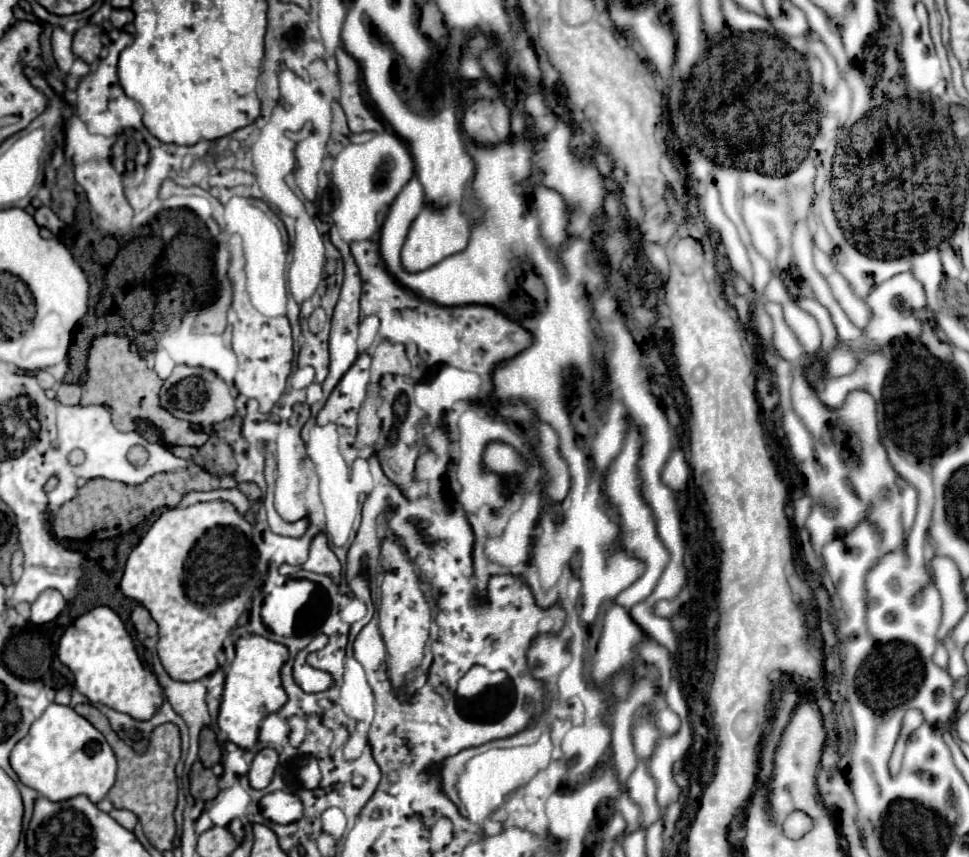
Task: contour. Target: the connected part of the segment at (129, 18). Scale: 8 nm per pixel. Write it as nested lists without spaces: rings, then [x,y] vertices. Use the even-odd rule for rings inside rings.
[[[127,8],[127,10],[113,10],[111,12],[111,24],[115,26],[115,28],[123,28],[125,24],[129,24],[129,22],[133,22],[133,12]]]

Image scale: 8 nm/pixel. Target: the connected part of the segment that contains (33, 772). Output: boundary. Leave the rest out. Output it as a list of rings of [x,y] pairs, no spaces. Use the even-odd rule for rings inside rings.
[[[49,704],[33,722],[29,734],[13,748],[11,768],[25,786],[31,786],[51,802],[85,794],[97,804],[113,788],[117,776],[117,760],[105,736],[71,706],[59,704]]]

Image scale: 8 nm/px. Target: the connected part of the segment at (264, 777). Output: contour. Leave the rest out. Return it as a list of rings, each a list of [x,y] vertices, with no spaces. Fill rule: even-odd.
[[[263,748],[261,752],[257,752],[251,770],[247,774],[251,788],[265,788],[275,774],[275,766],[277,766],[277,752],[273,748]]]

